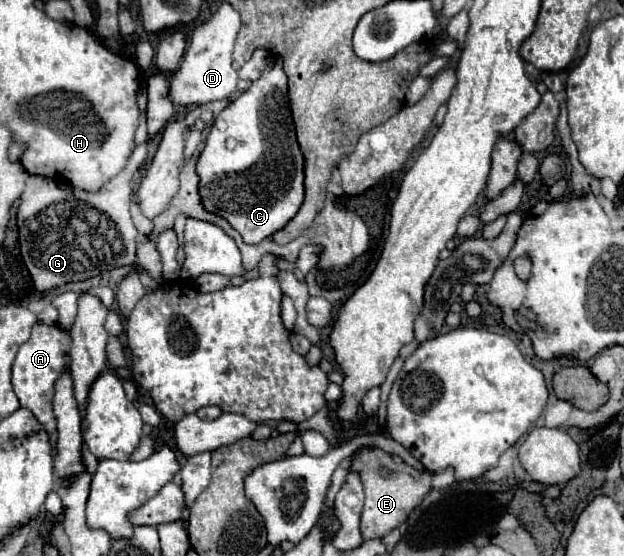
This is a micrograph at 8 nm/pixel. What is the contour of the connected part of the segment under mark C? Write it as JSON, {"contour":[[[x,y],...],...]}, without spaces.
{"contour":[[[275,58],[275,60],[263,70],[261,78],[255,80],[249,90],[241,92],[239,98],[235,98],[235,100],[215,118],[215,122],[213,122],[213,126],[211,126],[211,132],[209,132],[209,136],[207,136],[207,140],[205,140],[205,148],[203,148],[203,152],[199,154],[199,160],[197,160],[197,176],[199,176],[199,196],[201,196],[203,208],[205,208],[207,212],[211,212],[211,214],[219,214],[221,218],[225,218],[225,220],[241,234],[241,238],[243,238],[245,244],[259,244],[261,240],[271,238],[277,230],[281,230],[281,228],[299,212],[299,208],[301,208],[301,204],[303,204],[303,196],[305,196],[305,192],[303,192],[303,154],[301,154],[299,144],[297,144],[297,138],[295,138],[295,128],[293,128],[291,110],[289,110],[289,98],[287,98],[287,76],[285,76],[285,72],[283,72],[283,66],[281,66],[281,60],[279,60],[279,58]]]}

